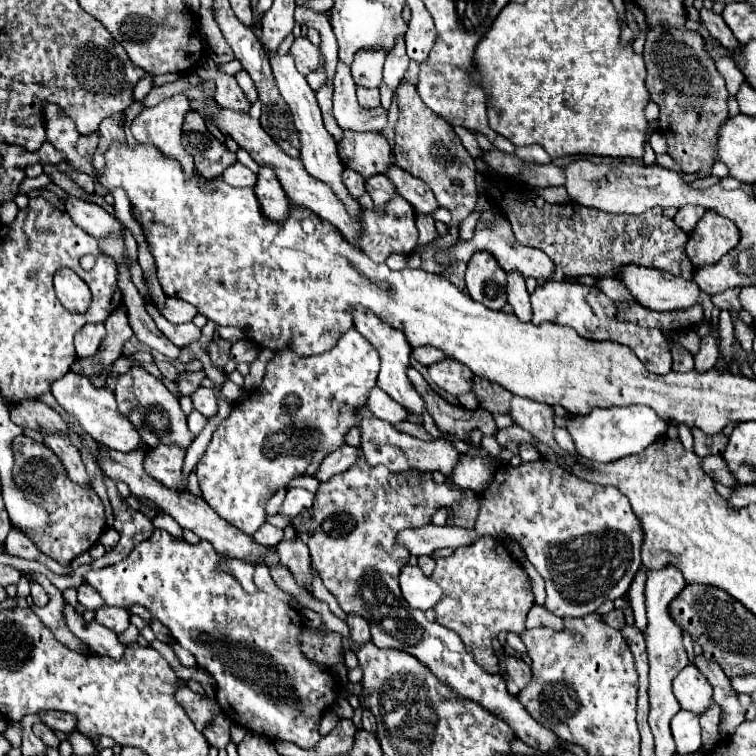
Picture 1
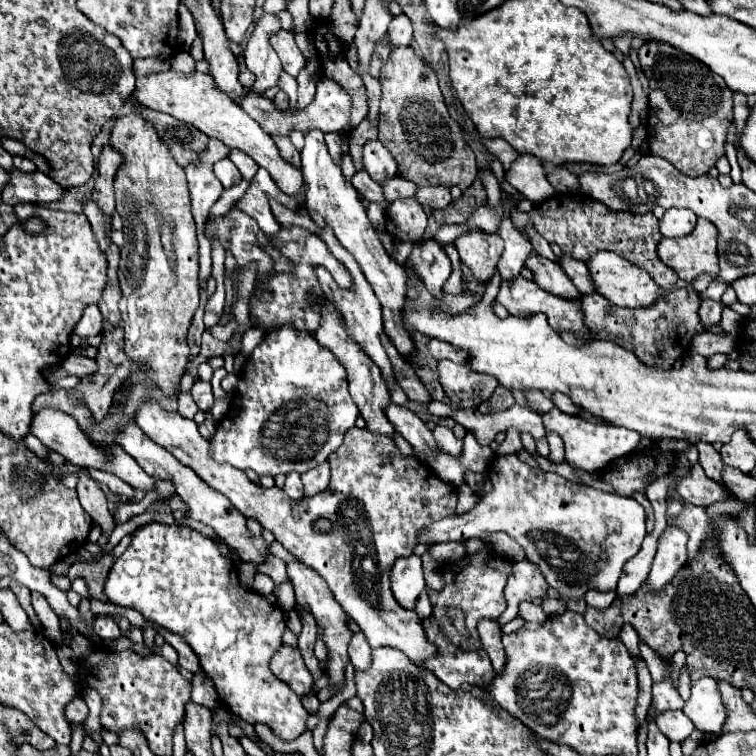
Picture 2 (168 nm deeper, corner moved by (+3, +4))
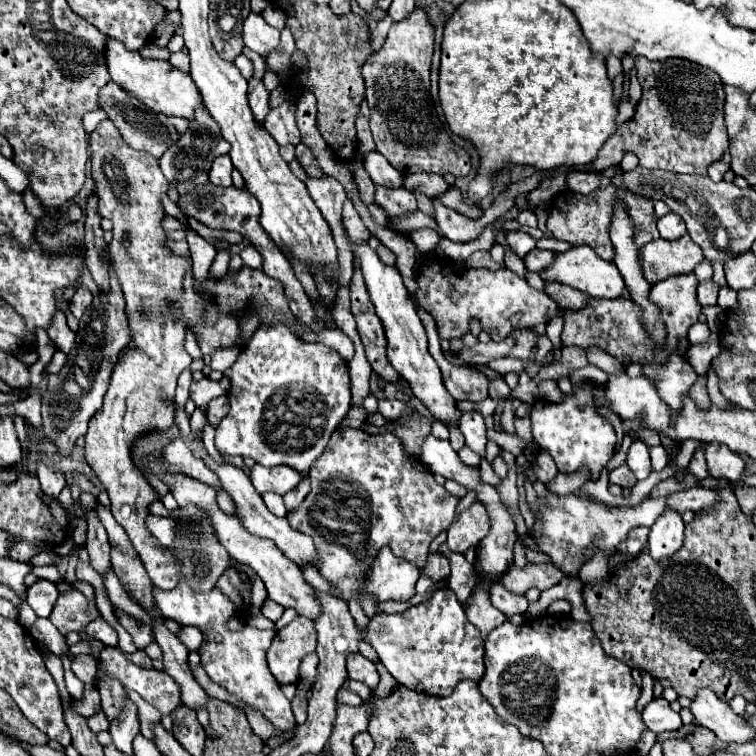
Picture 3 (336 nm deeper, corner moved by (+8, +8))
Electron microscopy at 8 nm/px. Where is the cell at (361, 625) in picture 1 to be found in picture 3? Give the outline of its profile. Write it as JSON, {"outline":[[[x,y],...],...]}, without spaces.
{"outline":[[[360,653],[348,655],[348,677],[366,683],[370,689],[376,689],[376,685],[380,681],[374,663],[368,661],[366,657],[362,657]]]}

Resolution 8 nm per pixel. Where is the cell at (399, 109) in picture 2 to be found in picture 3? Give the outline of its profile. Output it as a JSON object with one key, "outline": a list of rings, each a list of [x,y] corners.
{"outline":[[[416,7],[408,19],[394,23],[390,33],[374,55],[362,67],[366,81],[366,101],[370,107],[370,129],[376,149],[404,175],[412,173],[452,173],[468,175],[470,157],[444,131],[430,95],[430,61],[434,47],[434,27],[422,7]]]}

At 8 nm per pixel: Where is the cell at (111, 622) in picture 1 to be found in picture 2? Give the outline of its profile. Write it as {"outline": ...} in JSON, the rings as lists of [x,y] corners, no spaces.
{"outline":[[[111,615],[95,617],[95,621],[93,621],[93,629],[95,629],[95,633],[97,633],[101,639],[117,639],[117,637],[121,635],[119,625],[115,623],[115,619],[113,619]]]}

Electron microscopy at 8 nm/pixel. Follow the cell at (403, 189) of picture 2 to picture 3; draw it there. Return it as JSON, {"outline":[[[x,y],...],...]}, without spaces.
{"outline":[[[416,173],[416,175],[408,175],[404,179],[404,187],[408,191],[422,191],[428,197],[438,197],[444,191],[448,191],[452,185],[448,185],[444,181],[442,175],[432,175],[432,173]]]}

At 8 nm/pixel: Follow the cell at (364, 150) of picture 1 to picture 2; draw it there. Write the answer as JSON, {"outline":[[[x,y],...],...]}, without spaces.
{"outline":[[[379,139],[367,141],[363,145],[363,167],[377,183],[381,183],[387,177],[393,177],[397,173],[397,165],[391,159],[389,149],[383,147],[383,143]]]}

